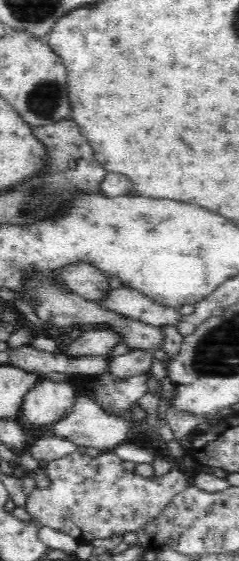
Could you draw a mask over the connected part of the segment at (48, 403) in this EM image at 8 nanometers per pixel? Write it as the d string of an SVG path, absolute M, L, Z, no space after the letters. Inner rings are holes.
M40 377L24 395L21 414L37 426L58 420L74 404L76 394L67 381L53 381Z

